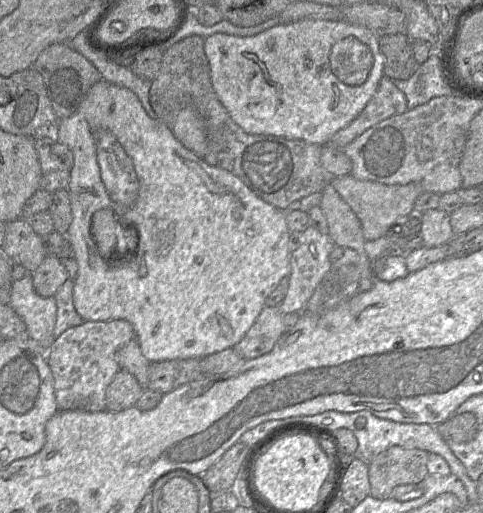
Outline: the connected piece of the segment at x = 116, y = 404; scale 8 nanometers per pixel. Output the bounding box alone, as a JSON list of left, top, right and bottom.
[105,369,142,411]

